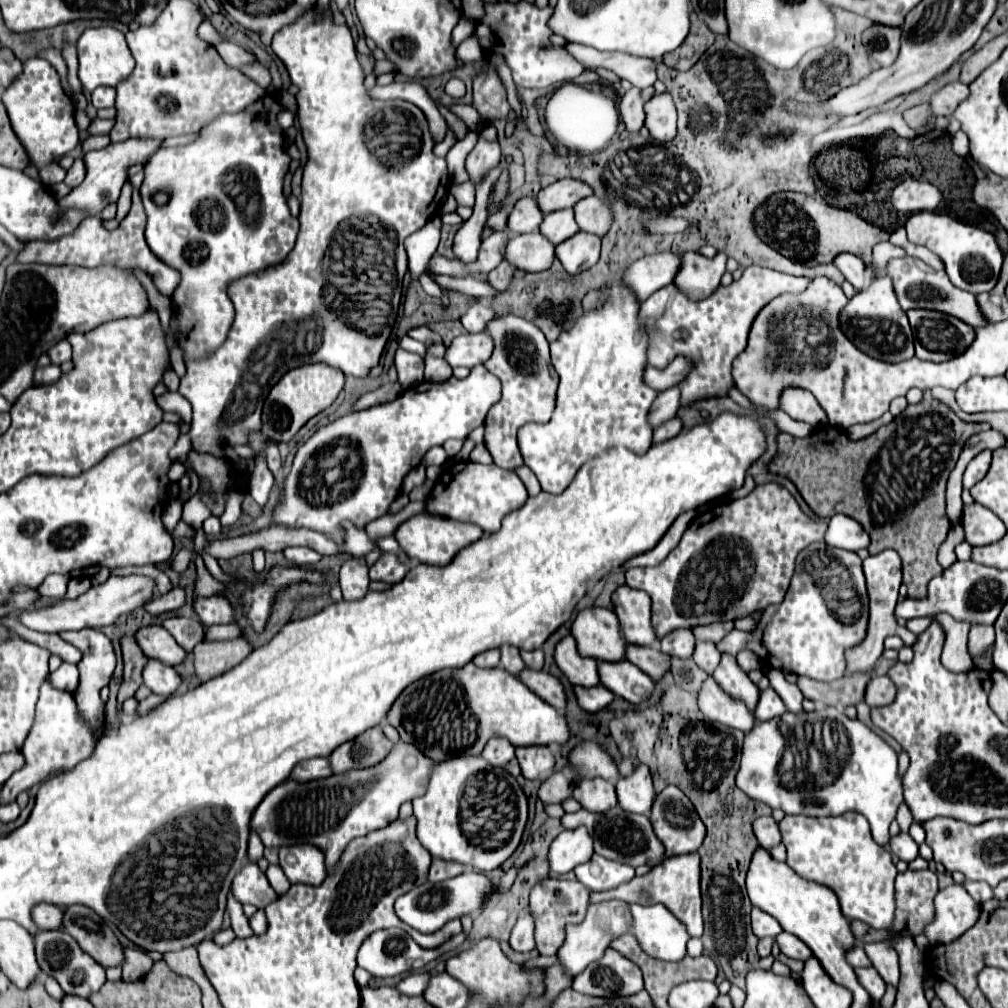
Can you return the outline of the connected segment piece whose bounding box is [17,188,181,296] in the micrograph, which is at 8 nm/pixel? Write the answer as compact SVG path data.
M134 188L132 192L132 205L127 214L127 218L121 222L121 226L113 232L105 230L103 220L101 218L87 218L81 222L81 226L77 228L75 234L65 236L57 242L27 242L25 250L17 256L17 262L39 262L39 264L55 264L55 266L63 266L63 264L75 264L75 266L85 266L85 268L95 268L101 264L113 264L125 270L133 270L135 266L139 266L141 270L145 270L155 286L159 288L159 292L163 292L165 296L171 296L173 290L179 286L181 282L181 274L177 270L173 270L171 266L167 266L165 262L161 262L147 246L145 242L145 210L143 207L139 189Z

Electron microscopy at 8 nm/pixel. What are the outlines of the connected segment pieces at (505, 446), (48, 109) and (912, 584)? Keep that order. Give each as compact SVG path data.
M499 316L487 324L485 332L495 344L493 356L485 362L485 368L503 384L503 396L489 410L485 420L485 446L499 468L515 470L523 466L517 448L517 430L527 422L545 424L551 420L559 378L549 360L549 344L533 322L525 322L517 316Z
M45 58L27 60L23 64L23 74L5 90L3 104L7 108L15 134L29 154L29 160L39 170L42 184L52 186L57 184L57 180L62 182L66 170L56 160L79 146L79 130L73 118L73 102L69 96L65 96L57 70Z
M925 392L921 404L909 404L907 410L893 418L891 424L879 428L875 434L857 442L849 440L849 436L843 430L831 428L827 424L817 426L807 438L779 434L779 452L775 460L769 464L769 470L787 476L817 516L831 518L841 512L857 520L871 536L871 554L877 554L885 548L895 550L903 560L903 584L907 584L909 588L907 596L927 598L929 580L943 572L943 568L937 562L937 550L951 530L951 520L945 514L945 488L949 472L957 464L957 458L967 438L971 438L977 432L985 432L987 428L987 424L961 422L945 404L933 400L931 394Z

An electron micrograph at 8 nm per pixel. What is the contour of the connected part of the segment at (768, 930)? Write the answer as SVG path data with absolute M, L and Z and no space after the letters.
M753 908L753 912L751 912L751 926L753 926L753 934L757 938L765 938L765 936L775 938L777 934L783 932L781 926L769 914L765 914L759 908Z

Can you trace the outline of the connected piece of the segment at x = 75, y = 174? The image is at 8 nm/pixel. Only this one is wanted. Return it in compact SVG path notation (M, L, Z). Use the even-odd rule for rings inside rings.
M77 158L77 160L75 160L75 164L67 170L65 184L67 184L67 186L71 186L71 188L75 188L75 186L79 186L79 184L83 182L83 178L85 178L85 162Z

